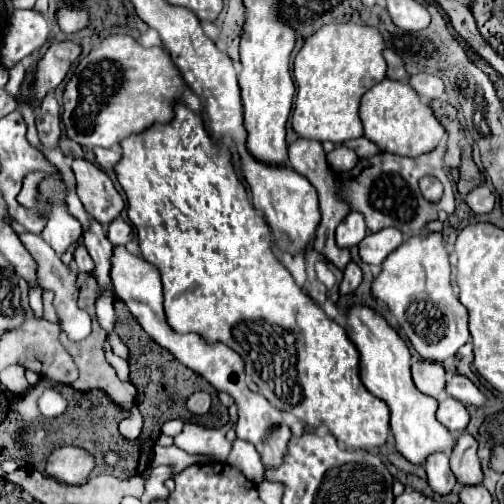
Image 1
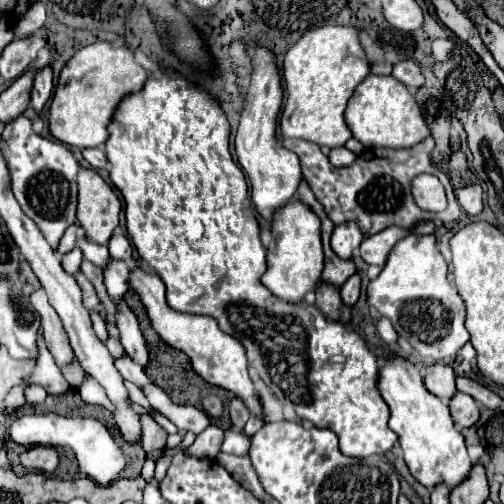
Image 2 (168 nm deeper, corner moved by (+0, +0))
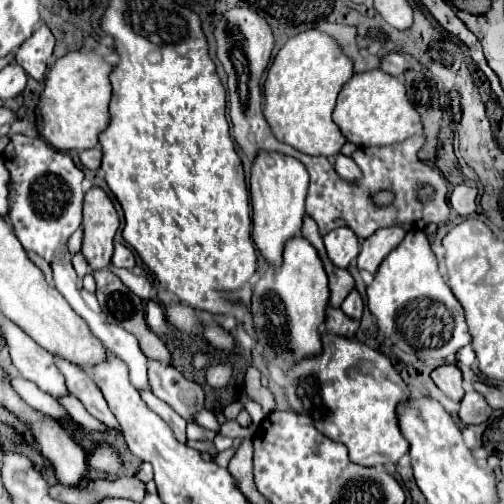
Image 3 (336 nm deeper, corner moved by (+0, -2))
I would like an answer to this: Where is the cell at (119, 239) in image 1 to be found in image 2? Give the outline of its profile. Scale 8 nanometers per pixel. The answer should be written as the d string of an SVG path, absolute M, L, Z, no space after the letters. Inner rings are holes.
M122 234L110 238L108 250L110 250L112 258L116 258L116 260L132 260L132 252L134 252L130 240L126 236L122 236Z

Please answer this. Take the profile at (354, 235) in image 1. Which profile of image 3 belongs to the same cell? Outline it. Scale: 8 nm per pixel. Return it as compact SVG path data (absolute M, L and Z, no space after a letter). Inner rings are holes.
M336 228L324 236L324 246L332 262L340 268L346 268L360 252L360 242L350 228Z

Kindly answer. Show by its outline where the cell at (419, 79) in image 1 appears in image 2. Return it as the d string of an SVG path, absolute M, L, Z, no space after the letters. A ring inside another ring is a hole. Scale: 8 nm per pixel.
M402 60L394 64L392 76L396 80L400 80L402 84L406 84L408 88L420 88L424 84L424 76L420 72L420 68L412 62L412 60Z

